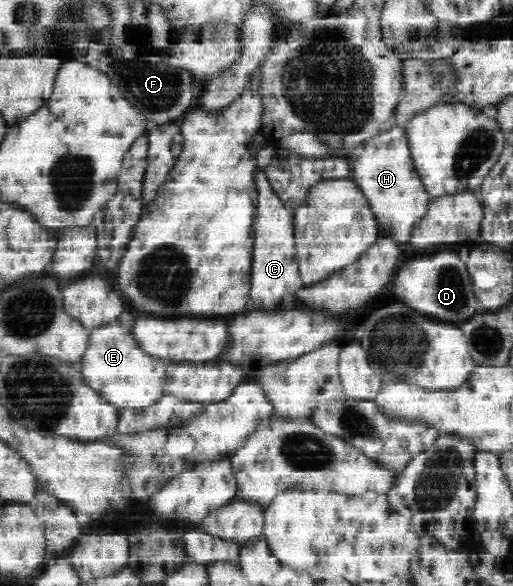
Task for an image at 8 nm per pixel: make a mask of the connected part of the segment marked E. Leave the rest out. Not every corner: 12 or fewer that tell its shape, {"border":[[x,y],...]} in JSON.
{"border":[[132,324],[91,329],[79,367],[119,409],[165,392],[168,360]]}

